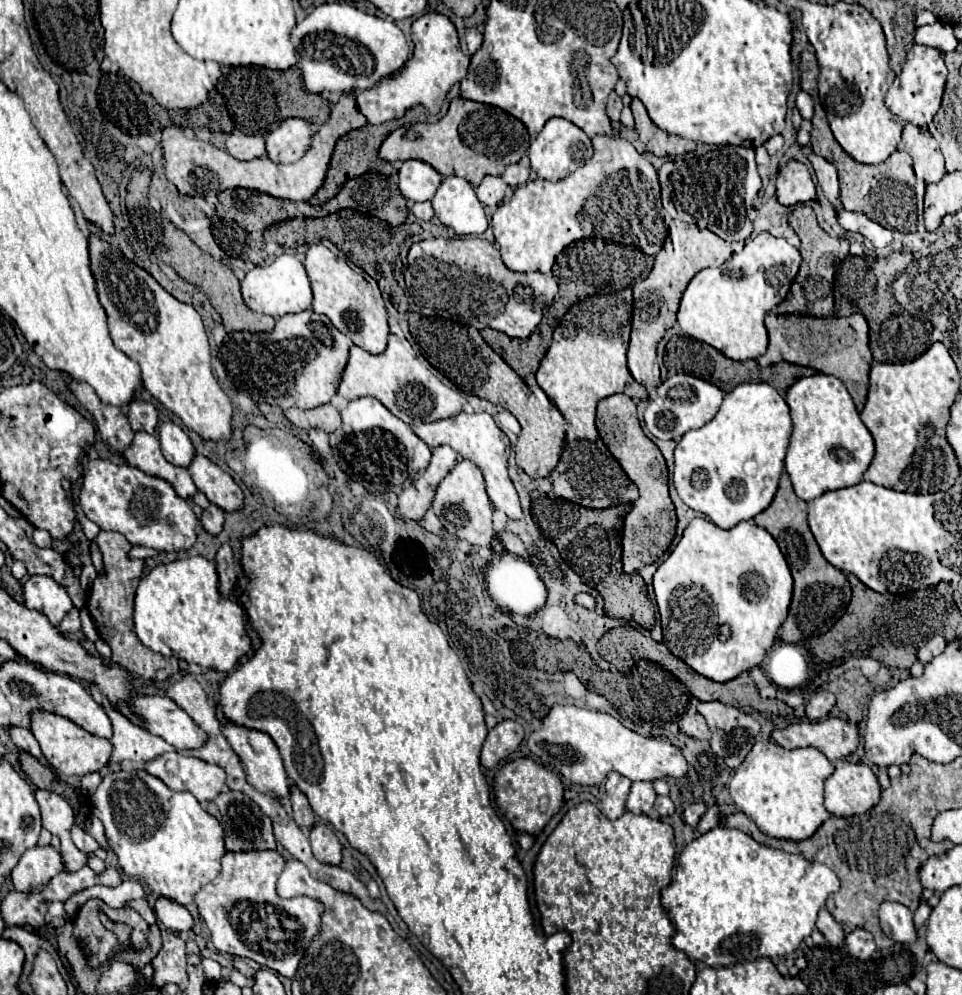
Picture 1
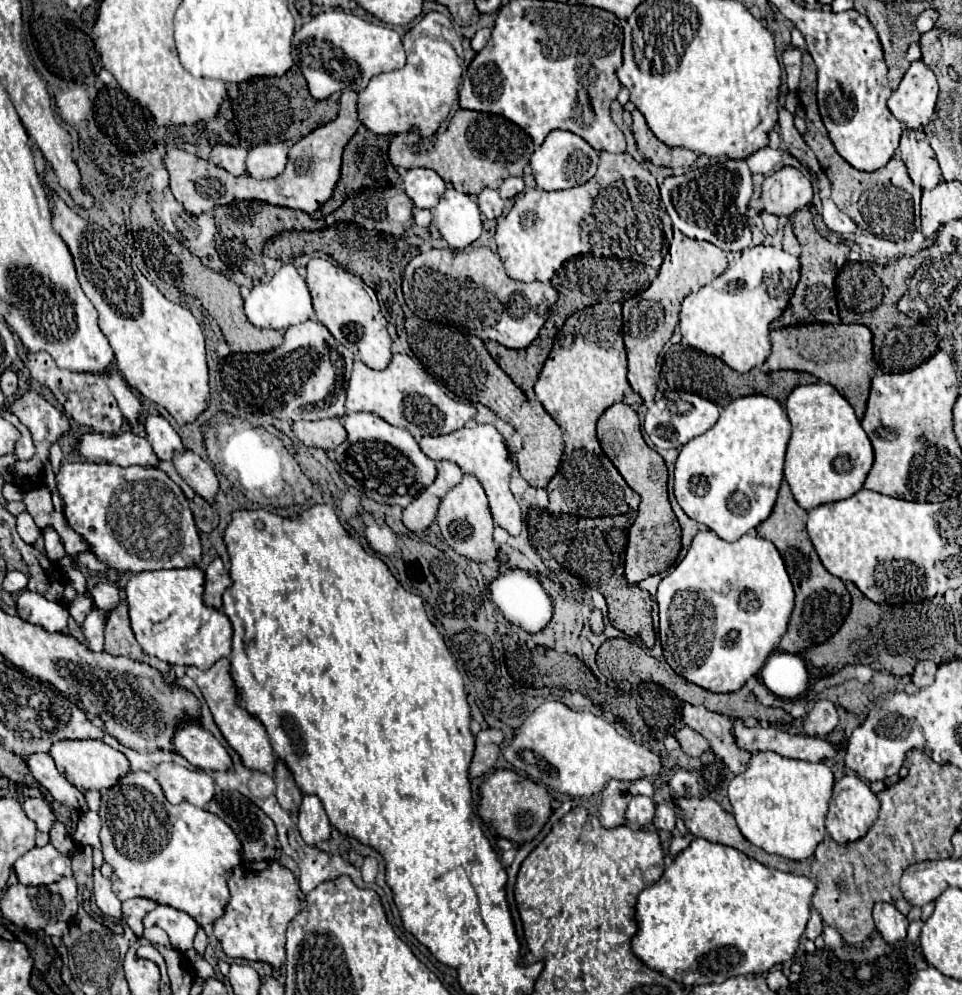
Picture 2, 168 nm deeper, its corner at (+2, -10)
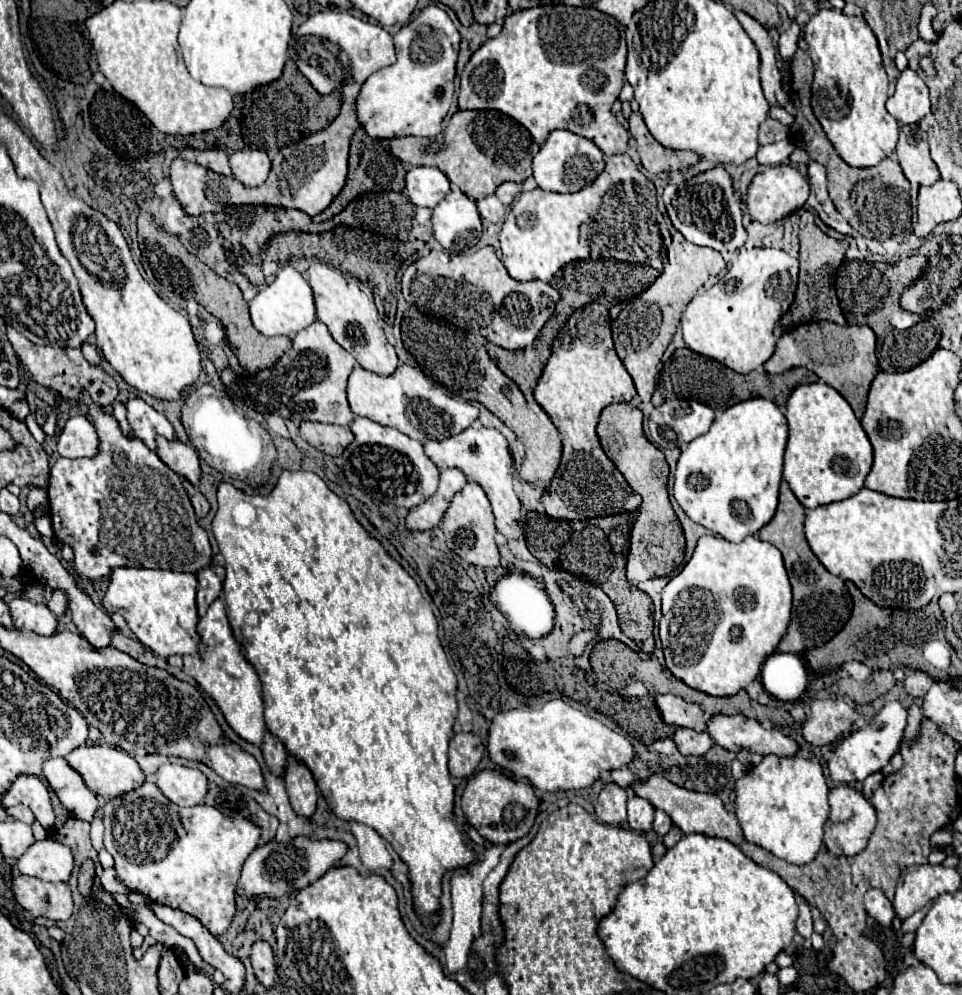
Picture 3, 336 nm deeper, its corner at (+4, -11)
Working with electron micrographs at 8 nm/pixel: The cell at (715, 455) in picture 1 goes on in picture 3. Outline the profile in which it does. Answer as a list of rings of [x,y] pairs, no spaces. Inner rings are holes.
[[[752,397],[728,407],[708,433],[682,451],[674,473],[674,499],[694,523],[730,543],[740,543],[774,517],[786,439],[788,423],[774,401]]]

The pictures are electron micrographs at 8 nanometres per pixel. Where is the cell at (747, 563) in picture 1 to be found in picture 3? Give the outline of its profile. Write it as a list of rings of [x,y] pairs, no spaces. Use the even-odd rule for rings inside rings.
[[[716,535],[700,537],[692,559],[662,589],[660,641],[666,667],[676,679],[696,691],[716,697],[736,695],[758,677],[764,659],[776,651],[790,623],[792,601],[792,587],[782,555],[772,543],[756,535],[746,537],[742,543],[730,543]]]

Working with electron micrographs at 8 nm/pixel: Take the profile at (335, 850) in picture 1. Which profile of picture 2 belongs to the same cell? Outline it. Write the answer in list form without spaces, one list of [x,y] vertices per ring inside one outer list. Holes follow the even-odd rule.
[[[314,794],[302,796],[296,826],[302,834],[302,838],[312,846],[316,846],[318,840],[330,838],[330,822],[328,822],[328,816],[326,816],[324,806],[318,796],[314,796]]]

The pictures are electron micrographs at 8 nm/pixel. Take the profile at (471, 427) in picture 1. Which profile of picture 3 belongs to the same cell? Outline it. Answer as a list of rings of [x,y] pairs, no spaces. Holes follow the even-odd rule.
[[[468,427],[466,431],[448,437],[444,441],[428,441],[424,445],[426,455],[438,465],[438,469],[446,469],[446,467],[458,467],[462,469],[462,473],[480,483],[482,489],[488,495],[488,501],[492,505],[494,517],[496,517],[496,529],[510,541],[523,535],[523,529],[520,526],[521,503],[514,489],[512,489],[512,455],[508,449],[508,441],[504,439],[504,435],[496,429],[486,429],[486,427]]]

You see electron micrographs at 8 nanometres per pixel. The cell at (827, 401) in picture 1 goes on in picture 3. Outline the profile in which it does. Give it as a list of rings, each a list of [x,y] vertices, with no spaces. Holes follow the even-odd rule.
[[[822,381],[796,387],[786,403],[786,419],[790,425],[790,437],[784,455],[784,479],[788,481],[796,499],[806,509],[848,499],[864,487],[864,479],[872,467],[872,445],[860,421],[856,419],[852,407],[848,405],[848,401],[844,401],[844,397],[834,387]]]

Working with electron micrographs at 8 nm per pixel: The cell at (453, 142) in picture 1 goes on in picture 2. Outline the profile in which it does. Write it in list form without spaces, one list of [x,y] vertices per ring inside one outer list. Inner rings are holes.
[[[458,110],[444,132],[420,138],[418,134],[406,132],[396,134],[390,142],[390,162],[396,168],[430,168],[450,182],[458,192],[478,194],[484,186],[500,188],[506,176],[522,176],[534,152],[532,138],[514,122],[486,112]]]

